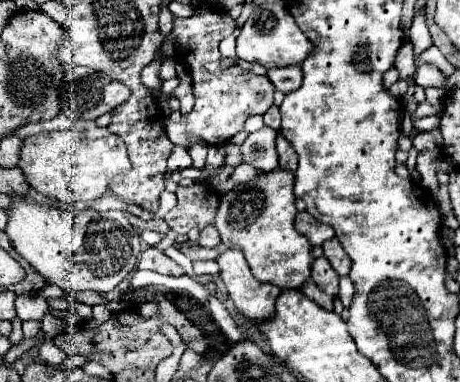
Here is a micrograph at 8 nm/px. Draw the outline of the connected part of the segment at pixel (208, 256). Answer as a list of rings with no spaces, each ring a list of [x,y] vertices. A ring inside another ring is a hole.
[[[190,240],[180,244],[180,252],[184,252],[192,262],[194,260],[214,260],[216,254],[222,252],[222,248],[224,248],[222,244],[216,246],[216,248],[204,248],[204,246],[200,246],[196,242],[190,242]]]

